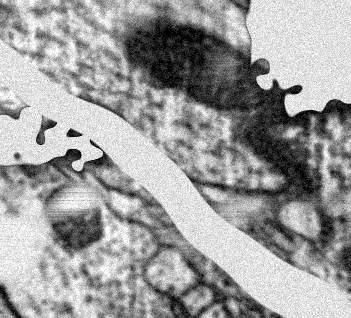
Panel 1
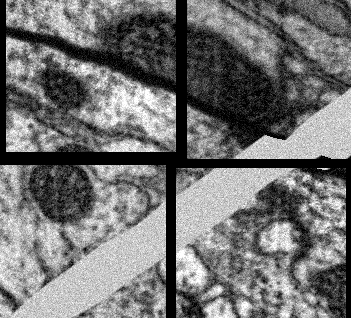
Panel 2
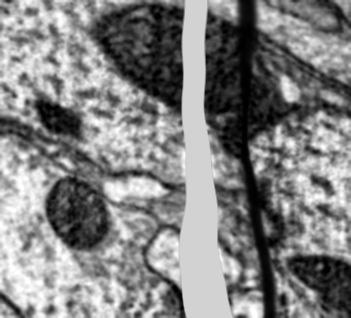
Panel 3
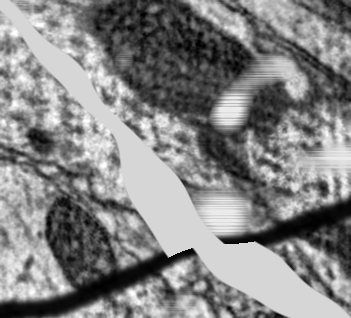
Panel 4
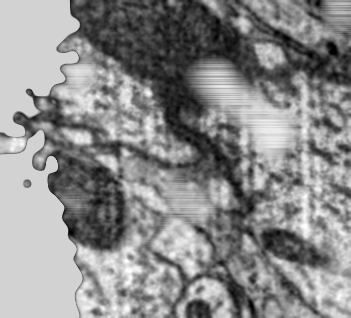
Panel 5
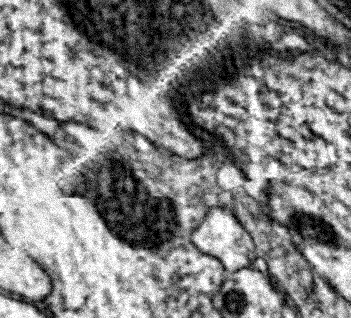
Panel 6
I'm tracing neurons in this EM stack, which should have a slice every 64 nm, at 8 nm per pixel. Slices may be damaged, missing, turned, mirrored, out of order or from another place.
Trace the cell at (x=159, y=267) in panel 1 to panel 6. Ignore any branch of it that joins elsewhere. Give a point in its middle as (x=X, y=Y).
(x=221, y=236)

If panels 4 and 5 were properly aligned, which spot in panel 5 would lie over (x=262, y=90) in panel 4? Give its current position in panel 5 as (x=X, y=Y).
(x=241, y=71)

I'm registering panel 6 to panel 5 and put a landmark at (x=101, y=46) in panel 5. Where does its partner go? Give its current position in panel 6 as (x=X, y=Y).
(x=111, y=48)

